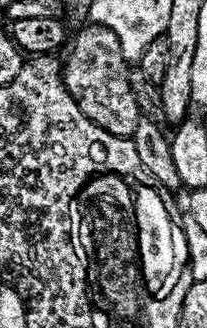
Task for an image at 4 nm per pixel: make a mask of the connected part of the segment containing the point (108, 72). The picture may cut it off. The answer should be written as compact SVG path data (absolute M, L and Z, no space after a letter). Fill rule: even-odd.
M86 23L75 37L73 34L69 49L70 54L64 57L62 81L72 99L76 99L76 107L80 107L92 123L104 127L104 131L117 137L131 138L140 112L129 82L128 62L120 51L120 39L116 39L108 27Z

